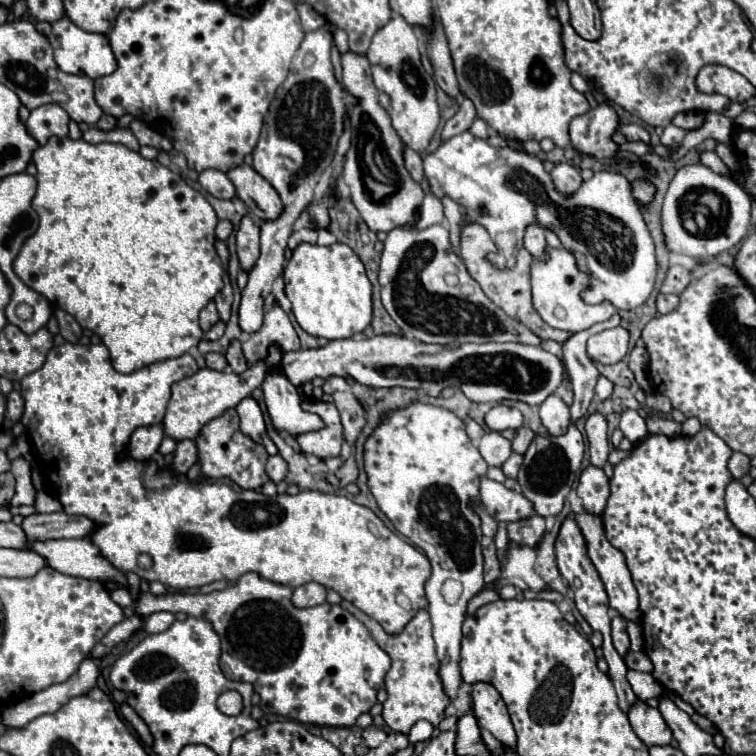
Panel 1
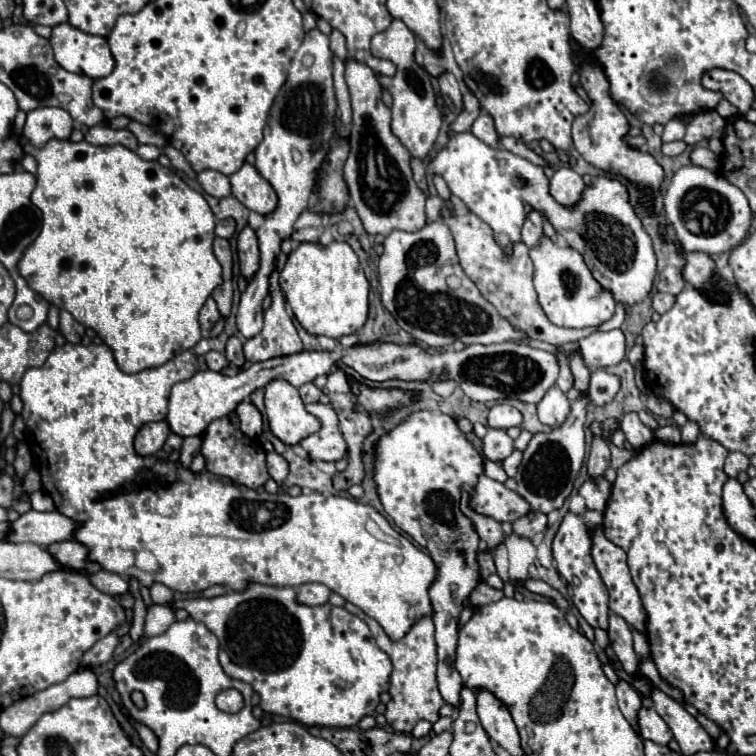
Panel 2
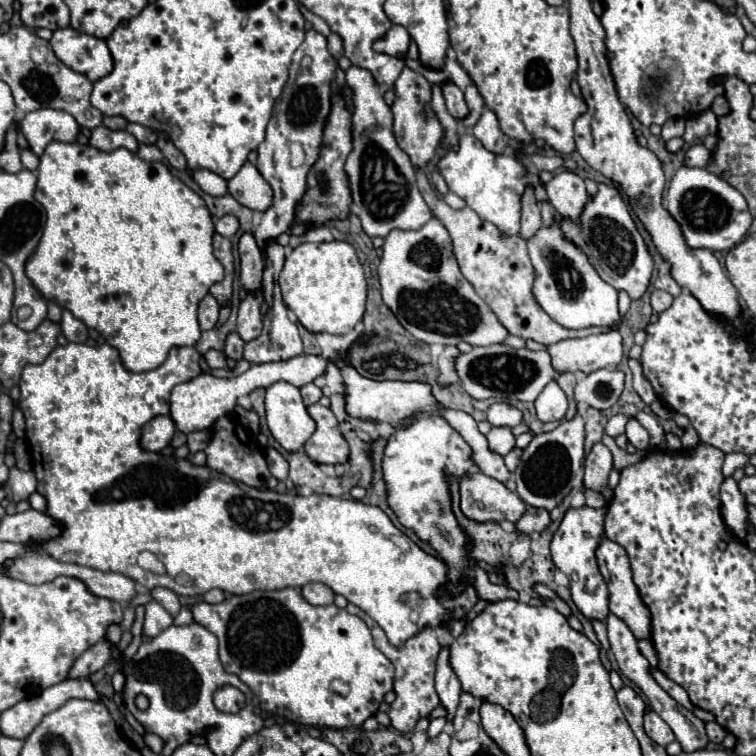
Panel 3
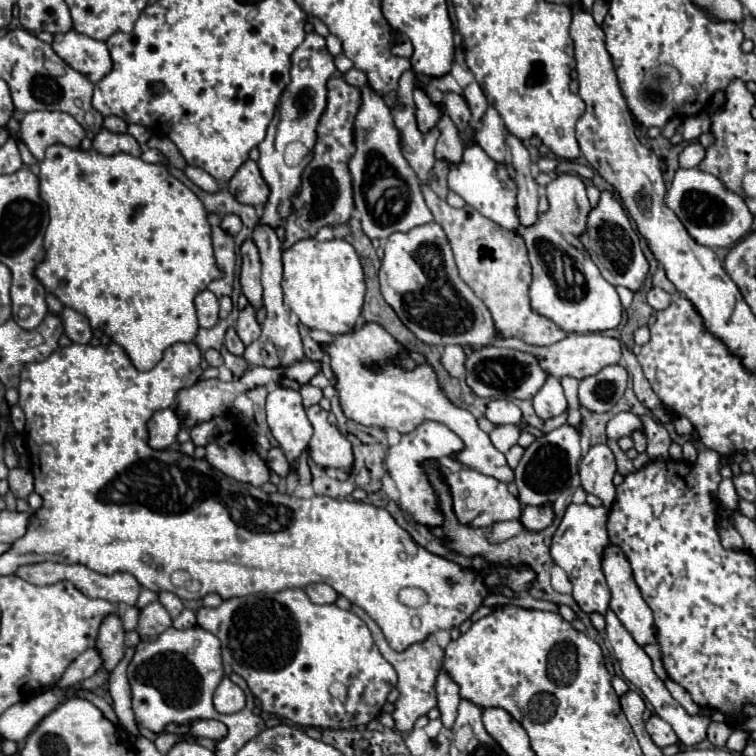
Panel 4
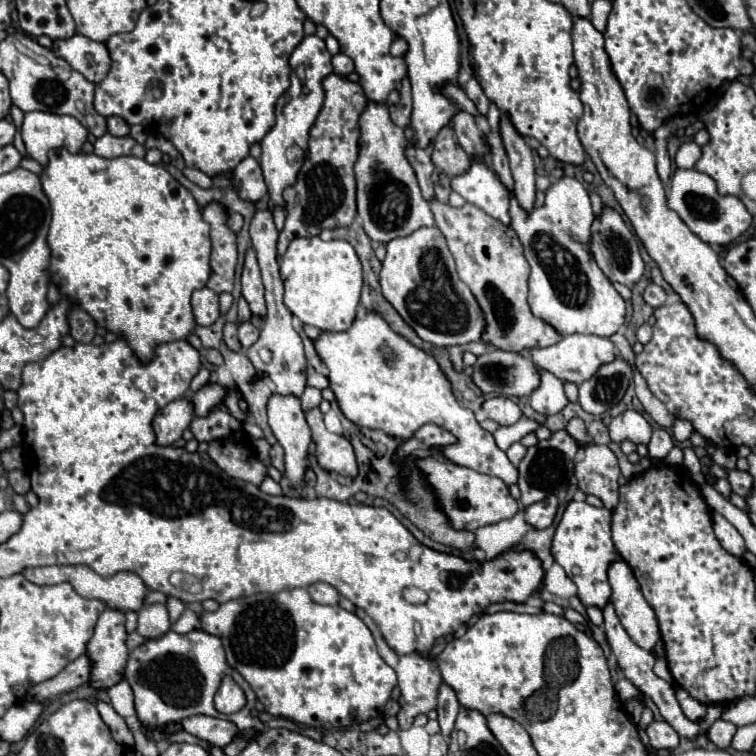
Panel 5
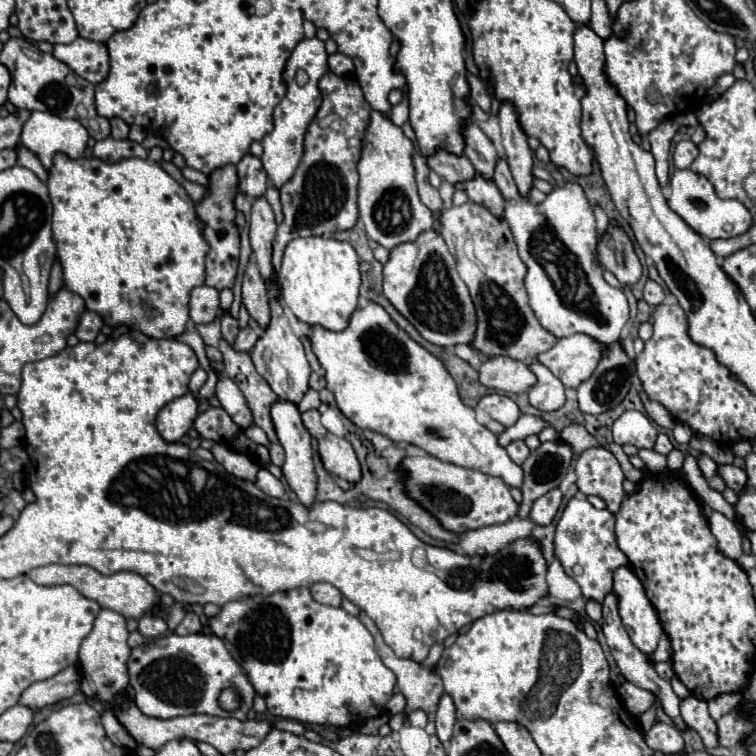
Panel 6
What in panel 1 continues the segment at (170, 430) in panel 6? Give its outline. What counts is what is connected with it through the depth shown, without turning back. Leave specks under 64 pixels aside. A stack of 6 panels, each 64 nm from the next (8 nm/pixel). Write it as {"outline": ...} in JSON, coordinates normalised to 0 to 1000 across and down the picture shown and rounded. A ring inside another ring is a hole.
{"outline":[[[188,563],[175,574],[169,601],[177,608],[196,608],[201,601],[206,601],[214,579],[217,579],[214,563]]]}

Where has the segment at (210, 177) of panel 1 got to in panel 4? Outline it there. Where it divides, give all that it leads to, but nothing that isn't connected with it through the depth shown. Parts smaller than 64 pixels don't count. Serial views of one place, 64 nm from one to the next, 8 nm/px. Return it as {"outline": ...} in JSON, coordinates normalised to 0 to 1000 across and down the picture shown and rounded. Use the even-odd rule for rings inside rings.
{"outline":[[[246,220],[243,222],[243,230],[259,243],[259,246],[265,246],[267,251],[272,251],[272,254],[286,254],[288,251],[288,243],[286,243],[286,238],[275,230],[275,228],[270,228],[267,222],[254,222],[254,220]]]}

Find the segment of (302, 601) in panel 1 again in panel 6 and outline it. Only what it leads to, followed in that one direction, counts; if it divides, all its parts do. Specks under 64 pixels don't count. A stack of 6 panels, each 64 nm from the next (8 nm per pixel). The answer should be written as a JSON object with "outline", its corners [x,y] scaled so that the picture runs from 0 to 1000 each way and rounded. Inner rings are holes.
{"outline":[[[418,770],[413,778],[413,791],[423,799],[434,799],[434,802],[450,802],[452,796],[452,786],[447,778],[442,778],[439,772],[429,772],[429,770]]]}

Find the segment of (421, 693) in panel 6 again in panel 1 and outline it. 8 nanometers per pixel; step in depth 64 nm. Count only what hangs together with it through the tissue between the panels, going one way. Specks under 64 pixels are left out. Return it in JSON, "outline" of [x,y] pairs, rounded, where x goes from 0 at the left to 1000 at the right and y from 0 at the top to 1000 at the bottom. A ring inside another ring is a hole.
{"outline":[[[455,794],[450,802],[460,810],[466,810],[479,825],[484,825],[489,839],[500,849],[500,854],[519,870],[519,884],[511,892],[513,926],[508,929],[508,942],[505,942],[511,958],[519,966],[532,968],[532,971],[540,971],[542,963],[558,950],[566,952],[571,960],[579,960],[582,952],[587,950],[587,937],[593,934],[595,926],[590,923],[590,918],[585,913],[585,902],[579,897],[579,870],[577,870],[577,857],[574,857],[574,847],[571,847],[569,812],[563,807],[553,807],[532,839],[516,841],[508,836],[508,831],[495,817],[484,815],[468,799]]]}

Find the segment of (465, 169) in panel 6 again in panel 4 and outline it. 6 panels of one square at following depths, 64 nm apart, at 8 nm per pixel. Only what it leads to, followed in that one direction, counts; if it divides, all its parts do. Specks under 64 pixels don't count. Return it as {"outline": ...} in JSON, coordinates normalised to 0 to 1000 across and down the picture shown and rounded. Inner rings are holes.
{"outline":[[[587,151],[582,164],[582,183],[577,188],[577,212],[587,212],[593,217],[608,217],[608,206],[614,201],[614,193],[608,188],[606,180],[606,169],[601,167],[601,161]]]}

